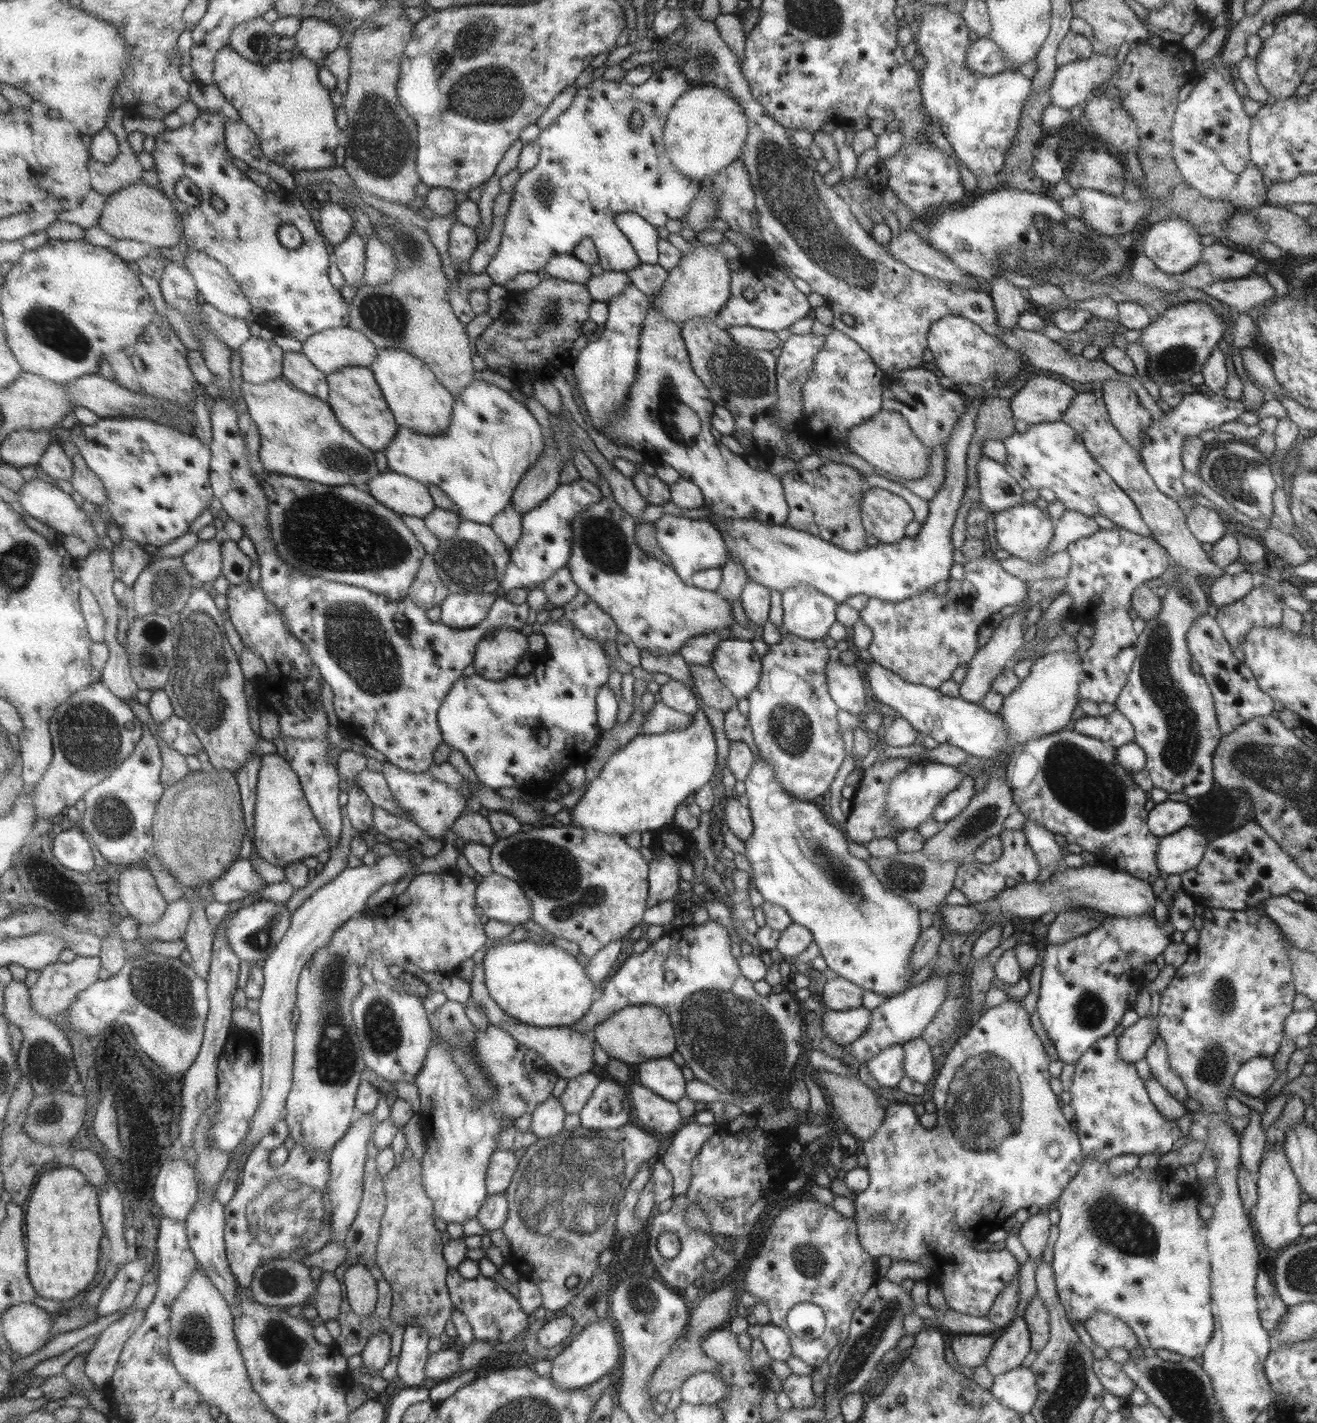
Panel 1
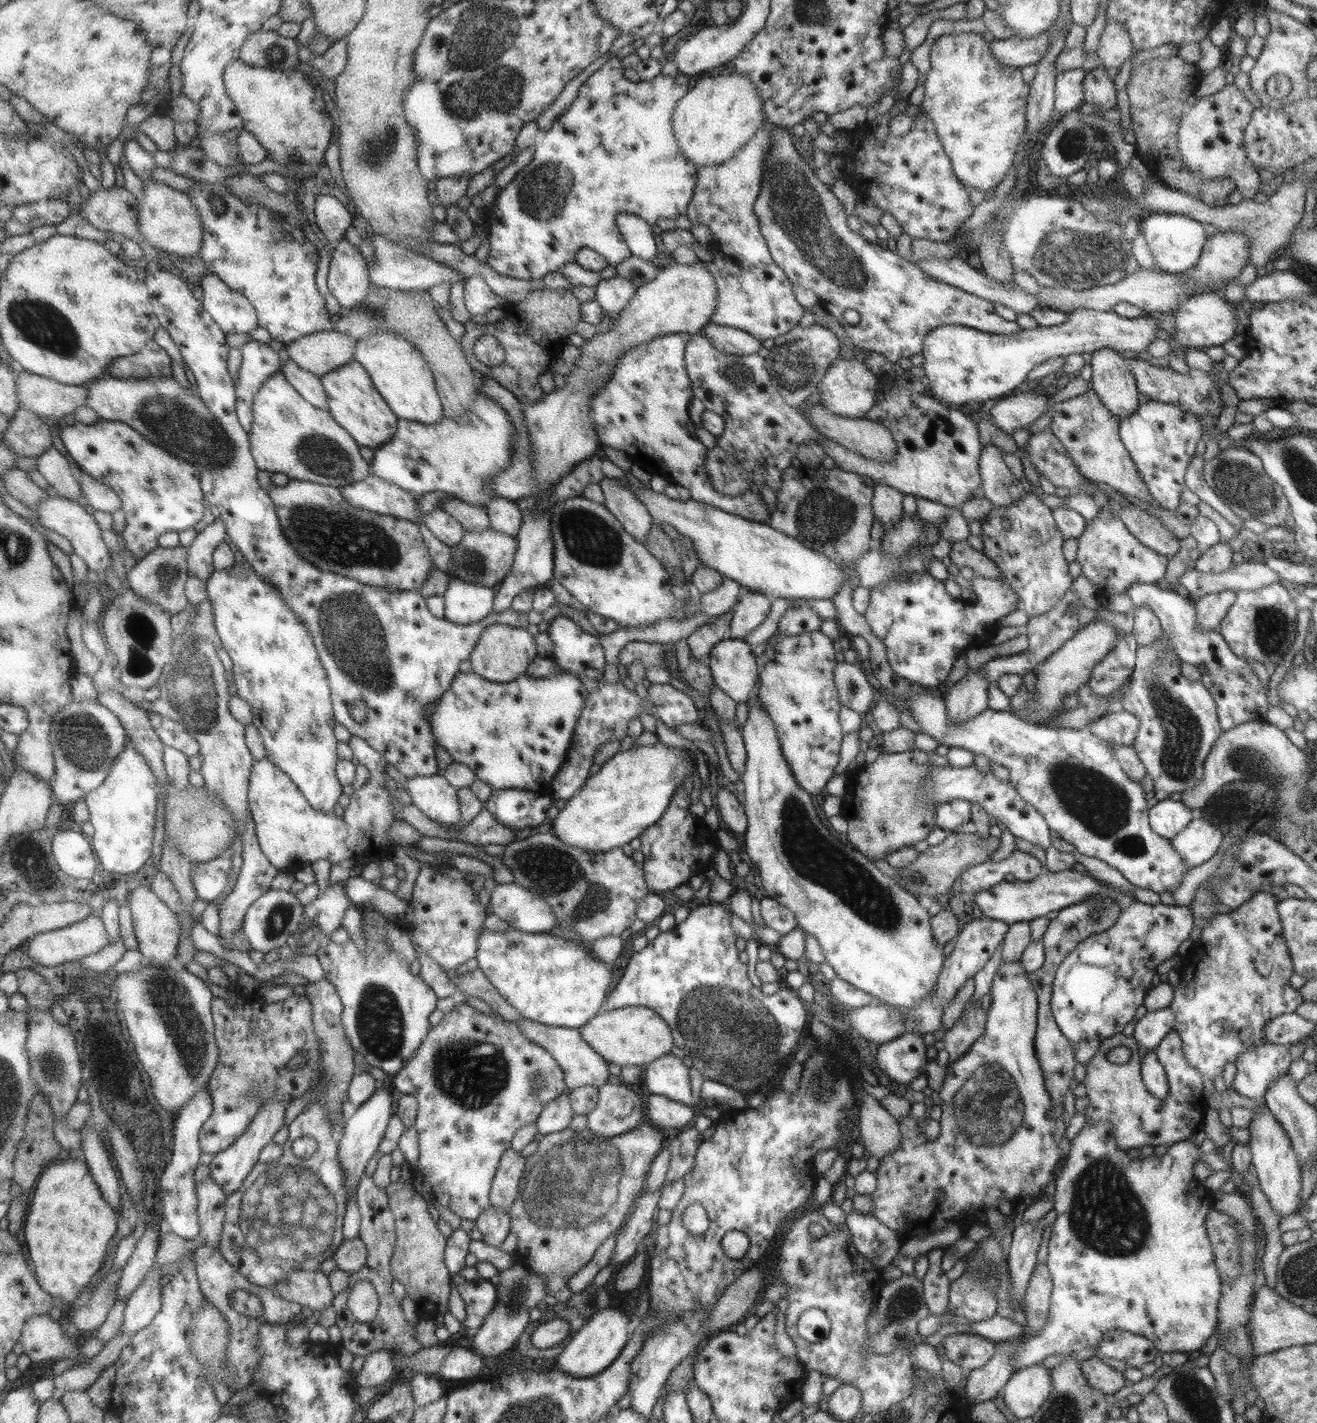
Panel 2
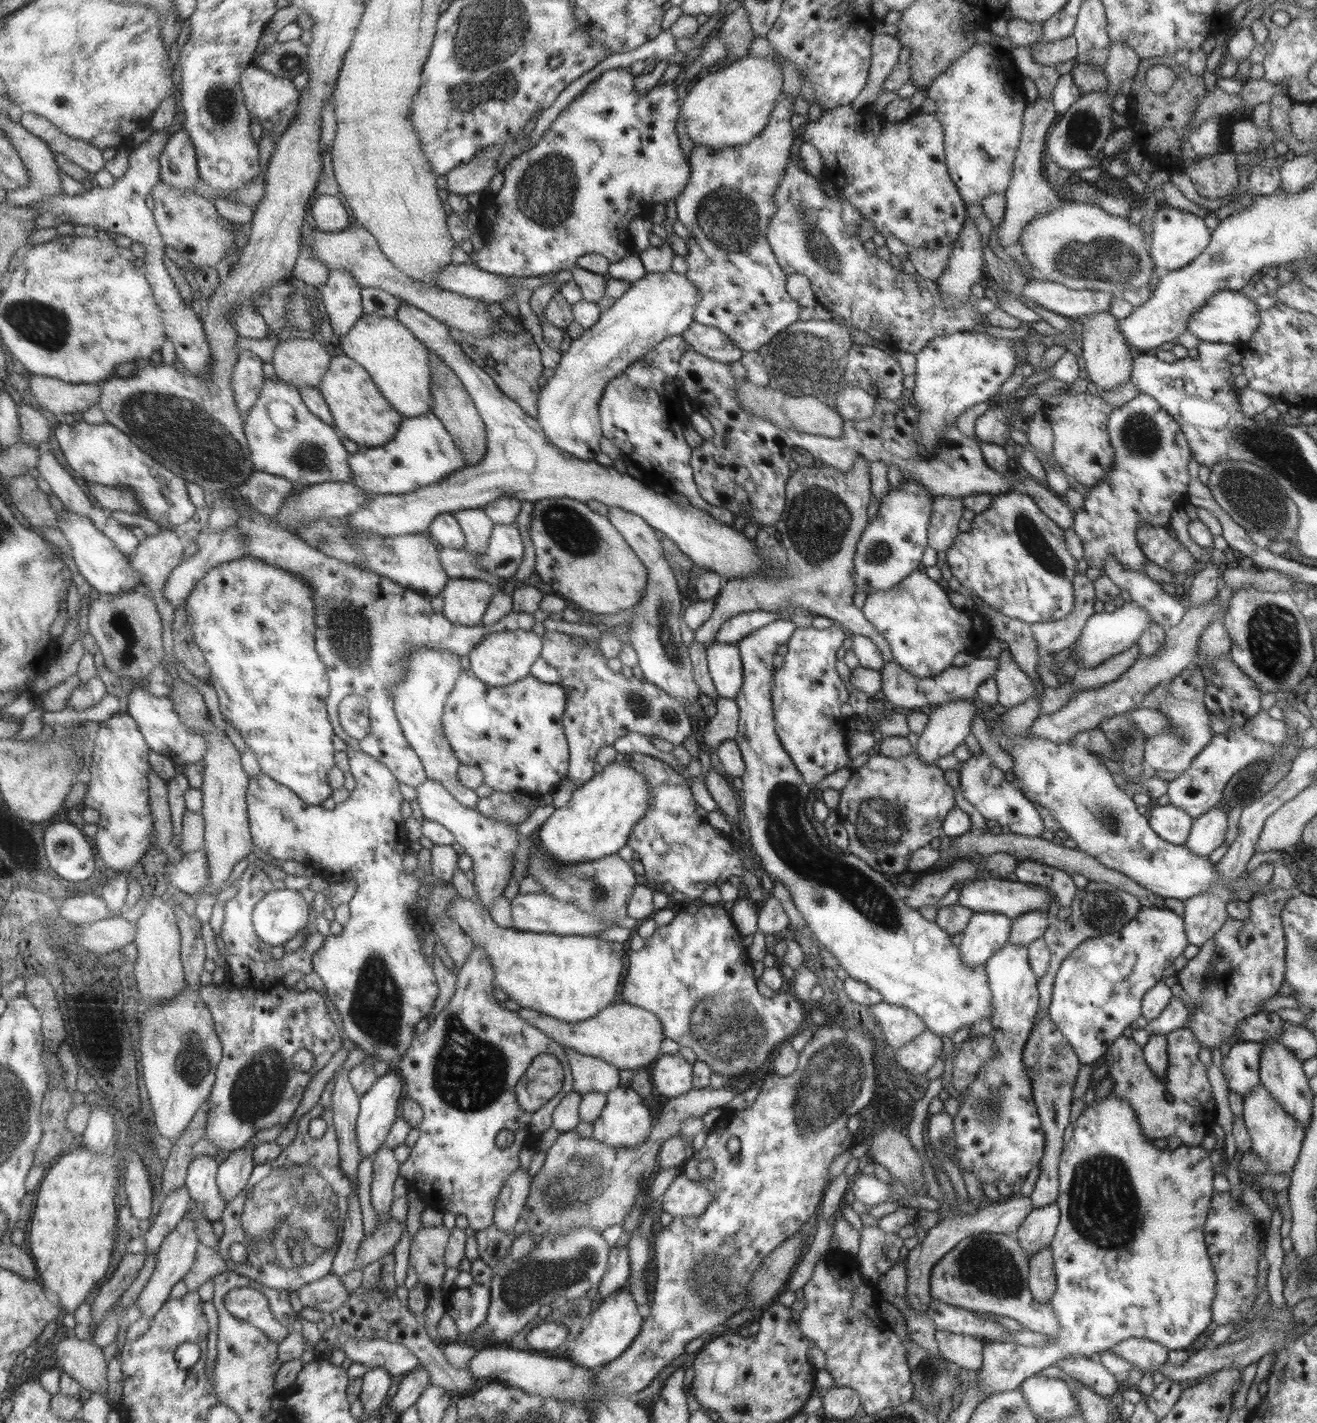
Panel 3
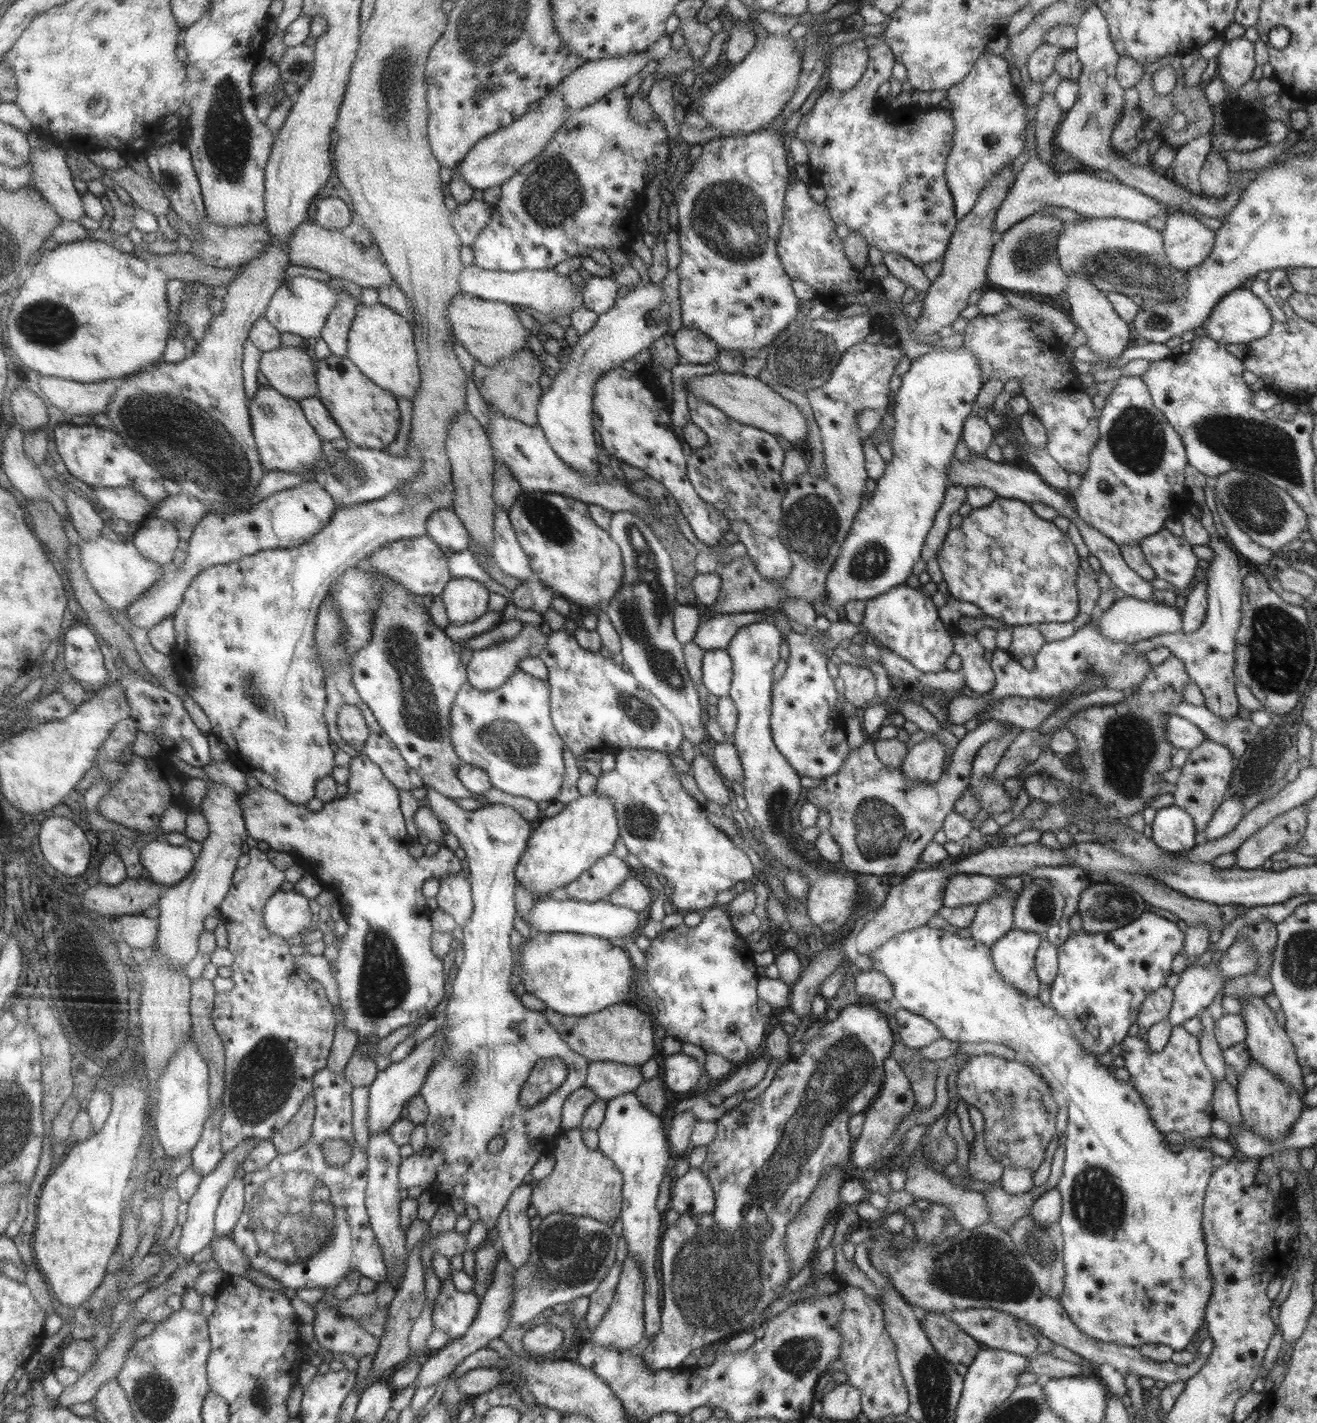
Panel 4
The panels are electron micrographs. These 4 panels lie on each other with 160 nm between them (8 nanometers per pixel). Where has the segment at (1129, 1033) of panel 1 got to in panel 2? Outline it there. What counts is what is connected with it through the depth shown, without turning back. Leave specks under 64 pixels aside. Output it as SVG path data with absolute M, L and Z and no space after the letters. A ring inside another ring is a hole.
M1169 1007L1155 1011L1147 1011L1134 1025L1131 1037L1136 1040L1137 1046L1153 1051L1175 1024L1175 1015Z

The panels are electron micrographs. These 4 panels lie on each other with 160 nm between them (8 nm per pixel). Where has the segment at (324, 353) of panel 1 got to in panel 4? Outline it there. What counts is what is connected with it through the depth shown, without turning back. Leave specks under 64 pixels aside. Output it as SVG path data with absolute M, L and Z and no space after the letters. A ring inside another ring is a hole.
M281 346L262 353L258 371L267 379L267 386L286 398L295 400L317 396L315 370L304 347Z

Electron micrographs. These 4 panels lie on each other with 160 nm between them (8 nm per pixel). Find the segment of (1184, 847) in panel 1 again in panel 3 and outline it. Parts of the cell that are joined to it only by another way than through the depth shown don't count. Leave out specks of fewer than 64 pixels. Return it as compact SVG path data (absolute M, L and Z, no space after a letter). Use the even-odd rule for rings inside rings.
M1213 807L1193 820L1185 848L1197 856L1209 854L1223 844L1227 832L1227 814L1221 807Z

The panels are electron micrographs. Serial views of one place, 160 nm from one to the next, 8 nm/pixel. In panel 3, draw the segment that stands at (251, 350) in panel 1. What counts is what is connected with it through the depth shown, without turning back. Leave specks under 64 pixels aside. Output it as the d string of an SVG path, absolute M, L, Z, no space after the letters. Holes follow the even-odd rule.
M243 350L232 368L231 390L233 390L235 404L243 418L253 406L263 387L265 375L261 371L261 364L263 362L257 355L249 350Z

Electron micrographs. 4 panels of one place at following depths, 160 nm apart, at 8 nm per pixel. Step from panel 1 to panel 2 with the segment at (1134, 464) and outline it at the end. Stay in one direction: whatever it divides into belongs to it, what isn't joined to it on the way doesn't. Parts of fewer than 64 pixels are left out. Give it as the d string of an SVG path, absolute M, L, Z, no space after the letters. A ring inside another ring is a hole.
M1090 387L1085 394L1054 404L1053 410L1050 431L1067 451L1081 476L1088 478L1090 482L1097 482L1102 486L1113 487L1120 493L1135 496L1151 505L1155 503L1119 440L1118 418L1105 408Z

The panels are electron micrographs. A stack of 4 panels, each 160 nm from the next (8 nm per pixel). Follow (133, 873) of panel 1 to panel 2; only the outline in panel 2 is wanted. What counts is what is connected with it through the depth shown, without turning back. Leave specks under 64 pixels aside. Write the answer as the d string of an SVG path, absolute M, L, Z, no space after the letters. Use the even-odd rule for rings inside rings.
M139 886L128 896L127 904L131 913L132 925L137 949L143 957L144 964L151 966L167 966L169 960L175 957L180 935L179 921L167 905L155 896L149 886Z

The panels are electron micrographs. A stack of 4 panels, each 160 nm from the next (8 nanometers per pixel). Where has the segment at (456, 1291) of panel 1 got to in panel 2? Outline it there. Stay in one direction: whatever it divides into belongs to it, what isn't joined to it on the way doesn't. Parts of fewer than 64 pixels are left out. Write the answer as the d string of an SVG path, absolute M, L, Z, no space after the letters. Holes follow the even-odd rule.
M459 1274L450 1276L450 1282L463 1299L465 1305L465 1320L462 1327L470 1333L479 1329L487 1314L491 1314L495 1304L495 1290L488 1281L478 1278L464 1280Z

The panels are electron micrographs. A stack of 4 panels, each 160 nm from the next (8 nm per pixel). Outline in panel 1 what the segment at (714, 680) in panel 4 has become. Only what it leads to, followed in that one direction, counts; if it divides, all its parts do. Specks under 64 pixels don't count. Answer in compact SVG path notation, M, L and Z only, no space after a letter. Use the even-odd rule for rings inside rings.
M721 639L713 651L710 666L737 700L746 698L760 677L760 657L747 640Z

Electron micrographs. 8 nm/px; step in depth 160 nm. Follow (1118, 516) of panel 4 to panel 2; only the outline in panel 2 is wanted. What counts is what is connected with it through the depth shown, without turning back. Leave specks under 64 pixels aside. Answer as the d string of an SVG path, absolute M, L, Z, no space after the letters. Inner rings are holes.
M1151 399L1138 404L1129 416L1118 419L1118 435L1152 500L1161 508L1173 510L1181 502L1179 493L1186 488L1184 474L1195 455L1196 444L1204 438L1198 418L1176 404ZM1099 508L1094 519L1088 520L1084 524L1083 532L1076 538L1076 562L1081 566L1081 574L1087 577L1101 593L1121 594L1127 592L1127 587L1135 583L1156 583L1163 578L1167 558L1153 552L1150 548L1143 546L1116 517L1111 509Z

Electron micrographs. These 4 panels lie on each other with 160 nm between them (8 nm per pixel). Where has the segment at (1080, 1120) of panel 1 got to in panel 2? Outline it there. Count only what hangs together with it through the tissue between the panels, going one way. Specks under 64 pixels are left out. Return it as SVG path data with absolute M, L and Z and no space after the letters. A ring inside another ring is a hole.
M1171 1029L1153 1050L1163 1066L1168 1082L1168 1093L1162 1099L1155 1098L1143 1084L1137 1048L1133 1037L1117 1033L1106 1038L1099 1045L1097 1054L1085 1064L1085 1098L1089 1101L1088 1107L1084 1110L1086 1124L1109 1122L1116 1147L1124 1151L1147 1144L1155 1147L1187 1141L1193 1132L1201 1128L1204 1112L1208 1108L1202 1093L1202 1078L1185 1060L1179 1035ZM1115 1046L1129 1048L1130 1057L1126 1063L1111 1063L1105 1057L1105 1053Z

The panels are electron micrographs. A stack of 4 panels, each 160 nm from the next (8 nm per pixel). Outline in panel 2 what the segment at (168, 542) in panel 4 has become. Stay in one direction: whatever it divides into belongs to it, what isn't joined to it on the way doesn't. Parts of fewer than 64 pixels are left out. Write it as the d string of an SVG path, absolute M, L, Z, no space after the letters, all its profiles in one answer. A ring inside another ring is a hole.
M182 545L151 549L134 564L126 575L127 584L138 597L150 603L158 604L161 610L169 613L172 618L187 606L183 593L183 584L187 580L186 569L187 548Z

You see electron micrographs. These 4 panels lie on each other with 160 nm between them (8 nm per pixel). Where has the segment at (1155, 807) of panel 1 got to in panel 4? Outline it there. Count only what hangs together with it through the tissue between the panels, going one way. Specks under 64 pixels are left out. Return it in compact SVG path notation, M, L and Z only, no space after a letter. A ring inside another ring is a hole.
M1177 806L1155 810L1151 826L1151 840L1167 853L1185 853L1196 844L1193 820Z

